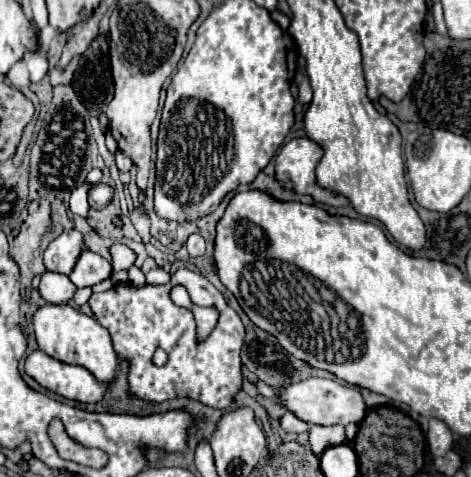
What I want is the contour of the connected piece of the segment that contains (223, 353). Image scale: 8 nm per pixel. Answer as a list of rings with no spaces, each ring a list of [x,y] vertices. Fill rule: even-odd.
[[[180,268],[164,286],[146,284],[144,288],[134,288],[132,284],[118,284],[108,292],[92,294],[88,304],[98,322],[110,330],[116,354],[130,362],[128,380],[132,394],[150,402],[188,396],[218,410],[226,410],[234,402],[242,384],[240,350],[244,344],[244,324],[236,310],[226,304],[224,296],[202,274]],[[178,284],[188,290],[194,304],[214,306],[220,312],[220,320],[204,344],[196,342],[192,312],[170,302],[170,288]],[[158,346],[168,352],[168,364],[162,368],[152,364],[152,354]]]

